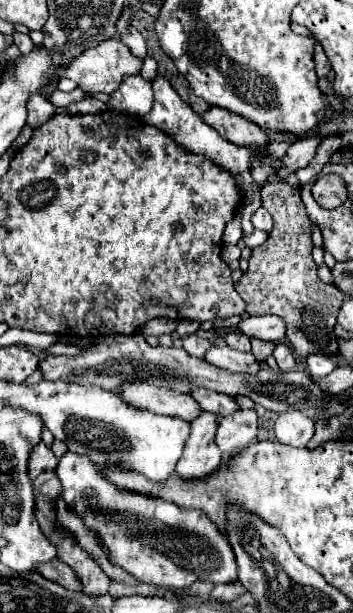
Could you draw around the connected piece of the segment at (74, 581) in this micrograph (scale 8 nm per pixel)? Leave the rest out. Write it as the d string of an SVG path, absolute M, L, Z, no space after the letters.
M52 559L44 565L40 565L40 569L36 569L44 579L54 581L58 585L62 585L64 589L74 589L74 591L82 591L82 585L78 581L78 577L74 575L72 569L68 569L66 563L62 563L60 559Z

